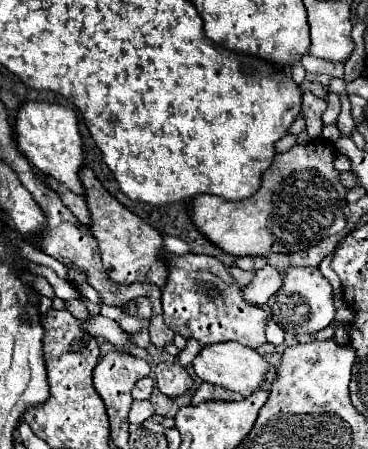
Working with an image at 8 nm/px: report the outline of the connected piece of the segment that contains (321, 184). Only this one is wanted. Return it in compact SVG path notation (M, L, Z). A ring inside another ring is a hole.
M319 141L309 145L293 145L289 151L275 155L271 167L263 173L261 187L249 199L223 201L215 195L197 195L189 207L191 221L197 231L205 235L213 245L235 257L267 257L269 253L303 251L319 243L323 237L339 233L345 227L343 207L347 207L347 189L337 179L339 171L335 171L333 159L335 149L329 143Z

